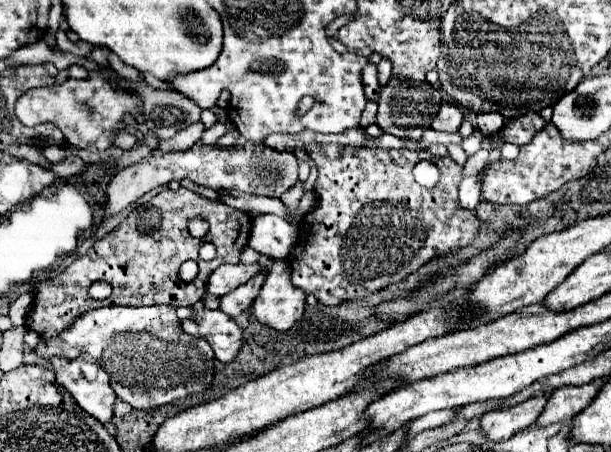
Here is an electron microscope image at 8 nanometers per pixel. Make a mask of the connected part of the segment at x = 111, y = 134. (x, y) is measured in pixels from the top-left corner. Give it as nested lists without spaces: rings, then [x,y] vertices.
[[[94,47],[88,53],[88,59],[98,65],[96,71],[88,71],[90,77],[86,79],[66,79],[61,84],[50,87],[36,87],[20,95],[16,101],[16,117],[26,125],[34,127],[40,123],[54,123],[64,133],[66,141],[78,149],[88,151],[106,151],[112,147],[116,133],[124,129],[124,115],[130,113],[138,117],[142,113],[144,101],[140,95],[130,93],[128,89],[114,89],[110,77],[110,65],[108,65],[110,49],[106,47]]]

